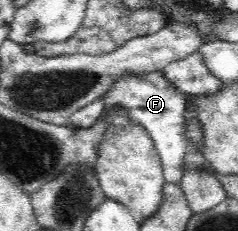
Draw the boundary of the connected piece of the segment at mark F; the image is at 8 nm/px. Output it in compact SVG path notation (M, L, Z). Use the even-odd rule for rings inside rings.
M162 71L146 76L124 76L105 96L107 106L122 105L130 113L130 119L148 131L160 156L165 180L181 184L184 159L193 149L186 128L188 96L171 86Z

